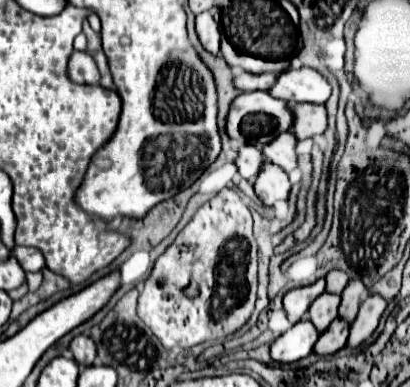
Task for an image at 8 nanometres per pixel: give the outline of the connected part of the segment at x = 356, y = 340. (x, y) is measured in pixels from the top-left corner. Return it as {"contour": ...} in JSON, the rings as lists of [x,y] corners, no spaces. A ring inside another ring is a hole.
{"contour":[[[369,295],[359,309],[357,319],[351,323],[351,335],[349,335],[349,345],[357,347],[361,345],[379,325],[379,319],[383,315],[383,311],[387,309],[387,299],[383,299],[381,295]]]}

